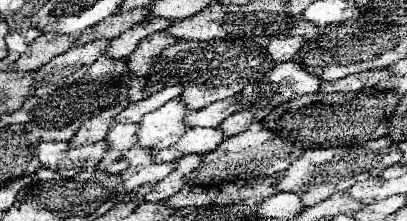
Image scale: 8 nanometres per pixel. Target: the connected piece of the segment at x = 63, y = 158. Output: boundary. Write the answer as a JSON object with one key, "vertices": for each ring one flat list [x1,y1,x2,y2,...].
{"vertices":[[42,142,34,154,42,166,58,172,60,176,74,176,82,170,92,170,106,150,104,142,72,148,68,142]]}

